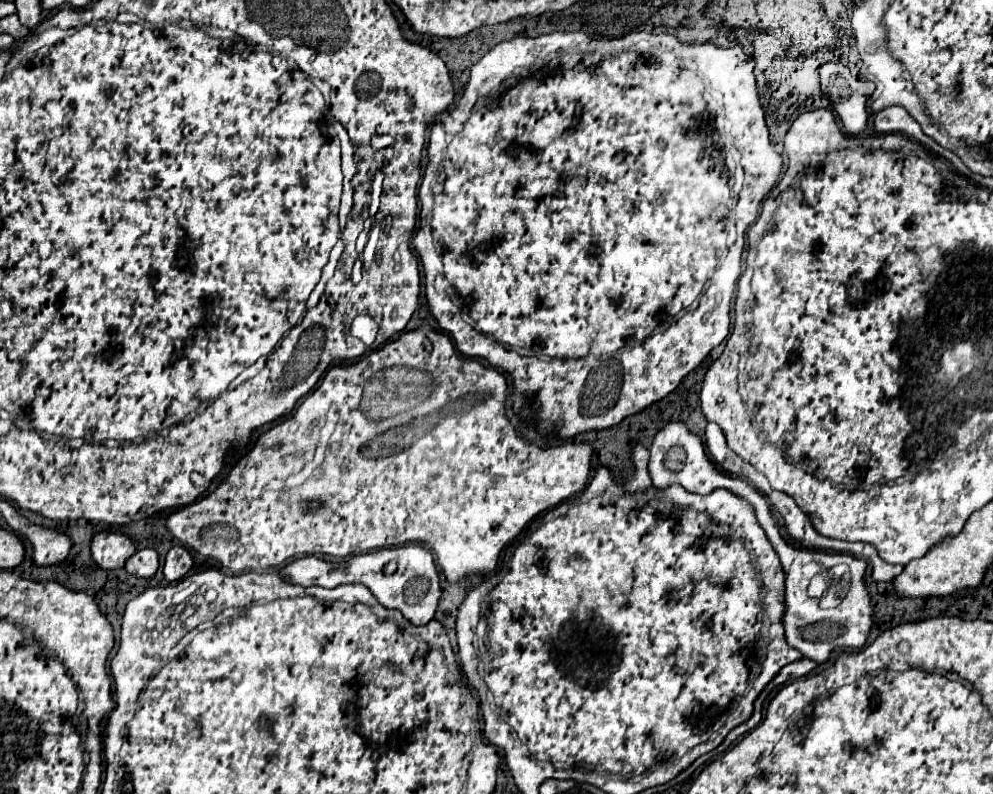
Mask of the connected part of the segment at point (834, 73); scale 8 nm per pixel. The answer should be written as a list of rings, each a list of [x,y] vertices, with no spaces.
[[[825,63],[819,67],[821,89],[829,95],[835,113],[839,115],[849,135],[859,135],[867,127],[867,95],[875,91],[873,83],[859,81],[851,75],[847,65]]]

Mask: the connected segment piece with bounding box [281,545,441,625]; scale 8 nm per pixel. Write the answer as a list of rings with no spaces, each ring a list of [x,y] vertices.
[[[403,545],[383,551],[371,551],[365,555],[351,557],[343,563],[327,563],[317,557],[301,557],[287,565],[281,573],[287,581],[301,587],[317,585],[333,589],[345,583],[363,583],[383,607],[401,611],[415,625],[427,625],[433,619],[441,597],[439,571],[437,567],[433,567],[433,555],[421,545]]]

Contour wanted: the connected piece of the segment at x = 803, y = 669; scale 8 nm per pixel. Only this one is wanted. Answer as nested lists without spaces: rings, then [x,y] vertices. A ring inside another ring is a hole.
[[[801,659],[801,661],[795,661],[795,663],[789,663],[781,669],[781,673],[773,679],[773,687],[779,687],[783,685],[785,681],[791,681],[791,679],[797,679],[797,677],[805,677],[809,675],[813,669],[817,667],[815,661],[811,659]]]

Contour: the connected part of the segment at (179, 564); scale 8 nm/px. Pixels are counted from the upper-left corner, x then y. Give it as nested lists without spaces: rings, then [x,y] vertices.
[[[175,545],[169,549],[167,557],[165,557],[165,565],[163,565],[163,573],[165,573],[165,579],[169,583],[173,581],[179,581],[187,575],[187,571],[193,567],[193,557],[191,553],[181,547],[181,545]]]

